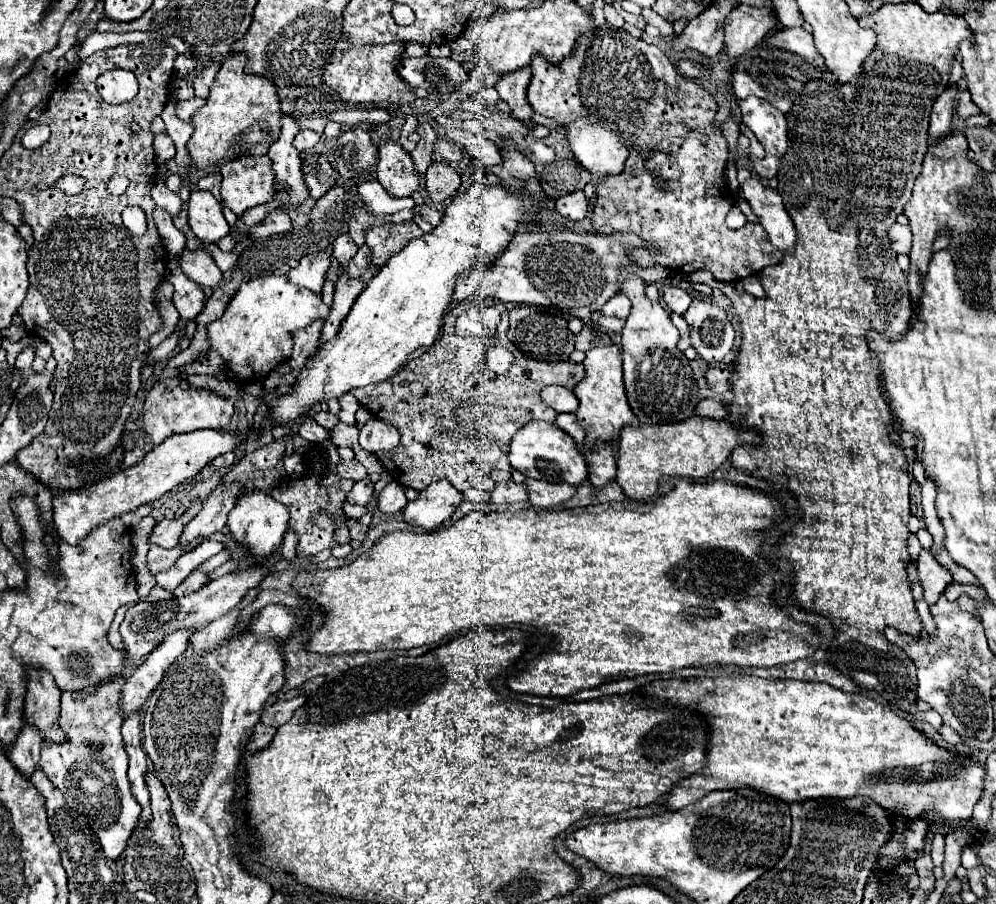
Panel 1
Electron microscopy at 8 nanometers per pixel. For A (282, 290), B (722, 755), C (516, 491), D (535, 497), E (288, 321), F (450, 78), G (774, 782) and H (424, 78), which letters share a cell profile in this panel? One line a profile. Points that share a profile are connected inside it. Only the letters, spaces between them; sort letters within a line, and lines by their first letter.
A E
B G
C
D
F H

